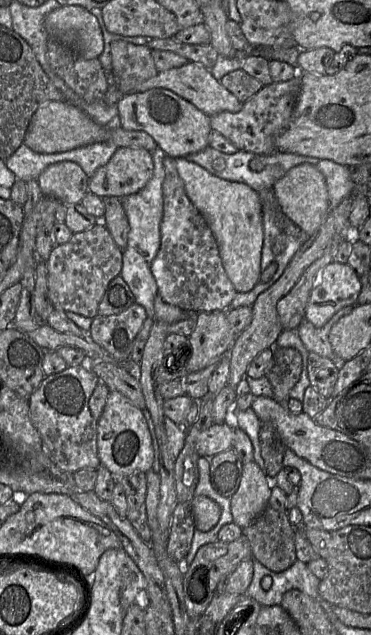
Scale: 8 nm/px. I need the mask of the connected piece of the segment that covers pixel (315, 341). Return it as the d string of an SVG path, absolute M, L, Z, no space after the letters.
M348 305L337 311L332 318L322 327L316 327L306 319L299 324L297 332L309 352L317 353L338 363L332 345L329 341L329 332L333 325L343 316L353 310L354 305Z

